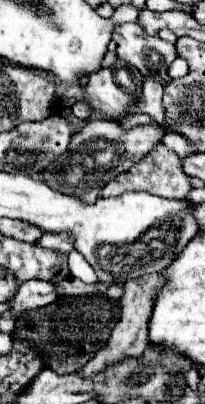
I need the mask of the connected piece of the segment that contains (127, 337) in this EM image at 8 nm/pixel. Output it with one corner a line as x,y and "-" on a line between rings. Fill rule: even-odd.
155,273
151,277
139,277
139,279
127,281
123,285
123,295
119,299
119,303
121,303
121,319
115,325
115,329
111,331
111,337
107,339
107,345
103,345
103,349
99,349
99,353
95,353
95,357
91,361
87,361
87,365
83,365
83,369
77,371
81,377
93,377
95,373
101,373
105,367
117,365
119,361
143,357
143,351
149,347
147,321
151,317
153,299
155,299
155,291
159,289
159,285
163,285
161,273

